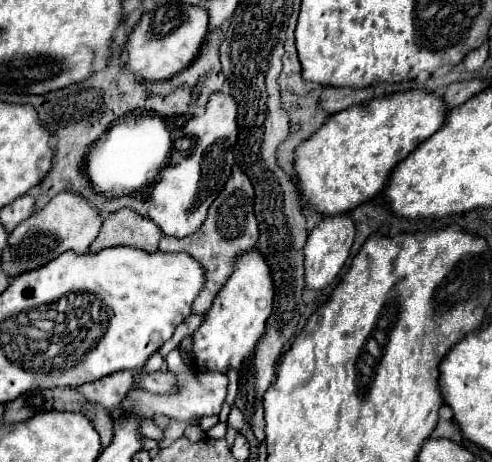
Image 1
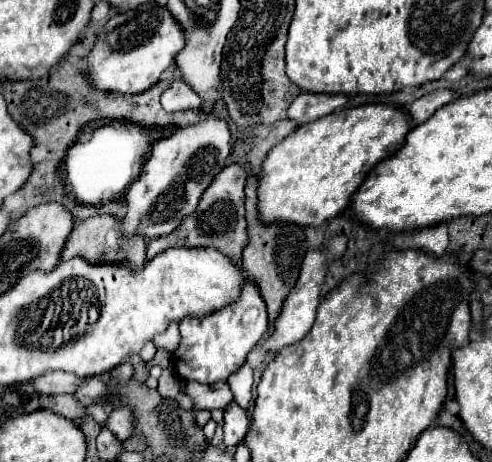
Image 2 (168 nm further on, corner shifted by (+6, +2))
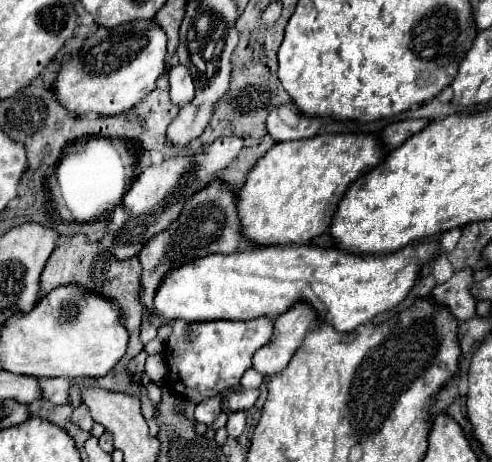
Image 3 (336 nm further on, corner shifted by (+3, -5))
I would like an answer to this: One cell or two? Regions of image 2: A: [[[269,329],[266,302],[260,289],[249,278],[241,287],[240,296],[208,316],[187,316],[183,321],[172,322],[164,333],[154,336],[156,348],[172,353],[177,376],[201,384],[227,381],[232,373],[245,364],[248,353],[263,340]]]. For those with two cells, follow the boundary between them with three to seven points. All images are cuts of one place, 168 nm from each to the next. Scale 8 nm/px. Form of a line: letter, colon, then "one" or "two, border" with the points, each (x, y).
A: two, border (179, 322), (180, 340), (172, 354)

